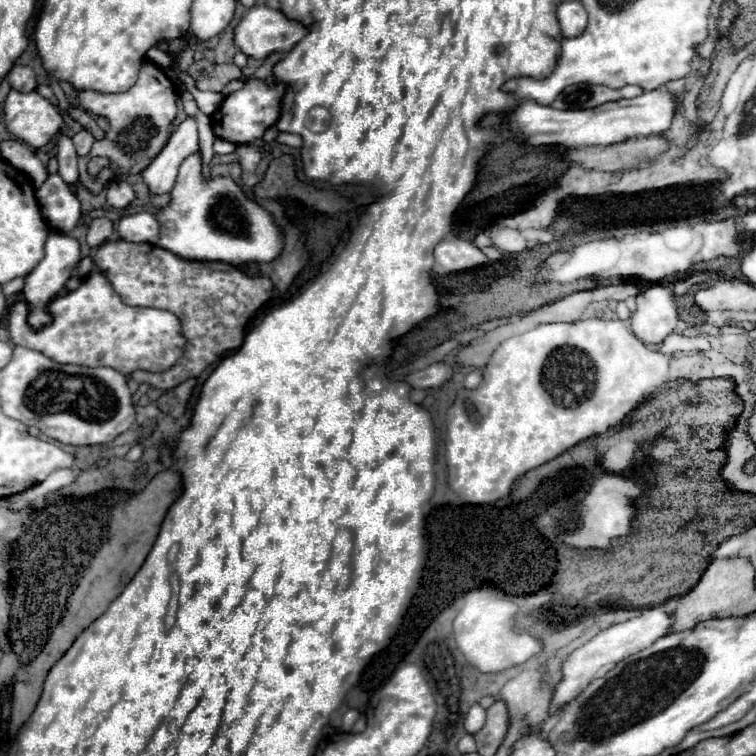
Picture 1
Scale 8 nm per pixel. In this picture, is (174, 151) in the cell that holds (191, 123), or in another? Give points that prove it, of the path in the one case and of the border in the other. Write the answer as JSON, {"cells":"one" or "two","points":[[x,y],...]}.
{"cells":"one","points":[[172,150]]}

